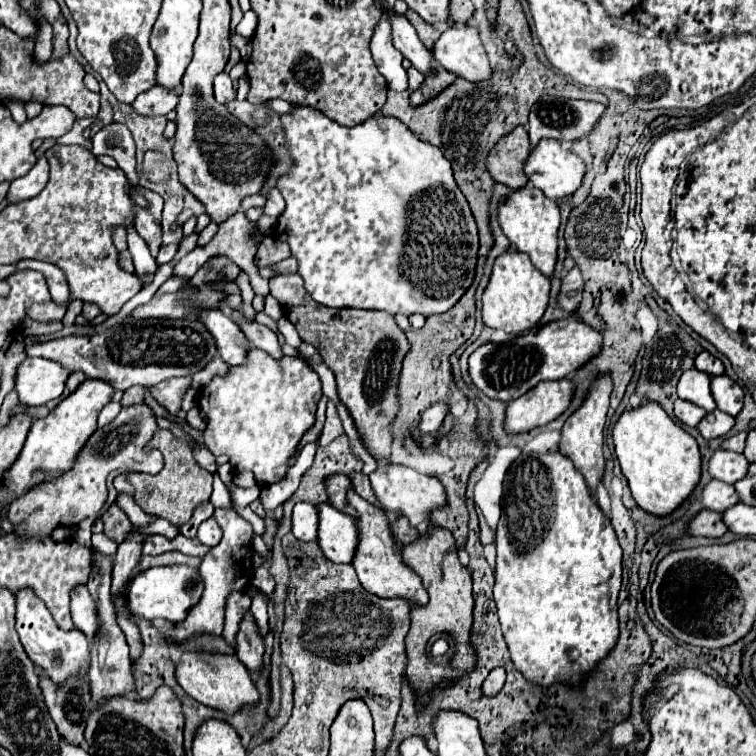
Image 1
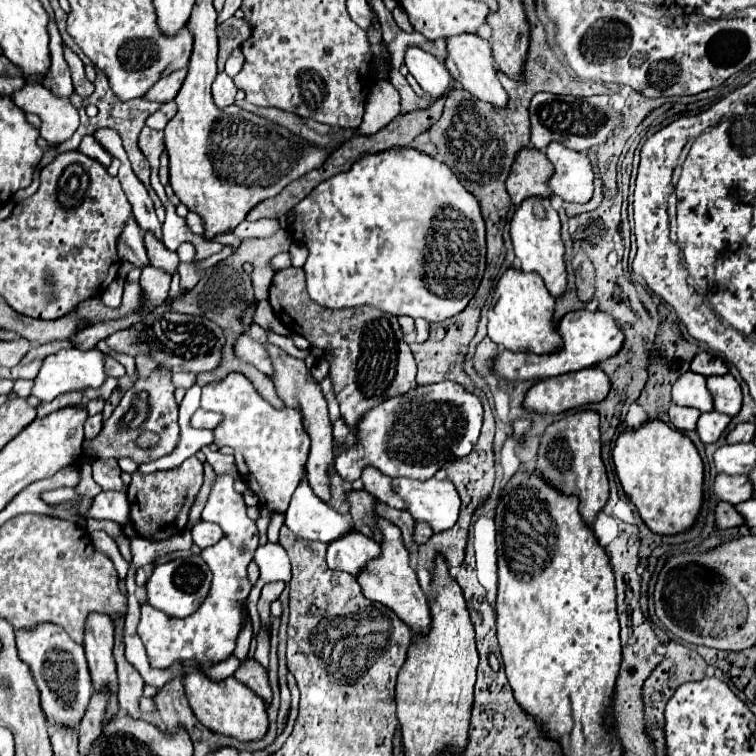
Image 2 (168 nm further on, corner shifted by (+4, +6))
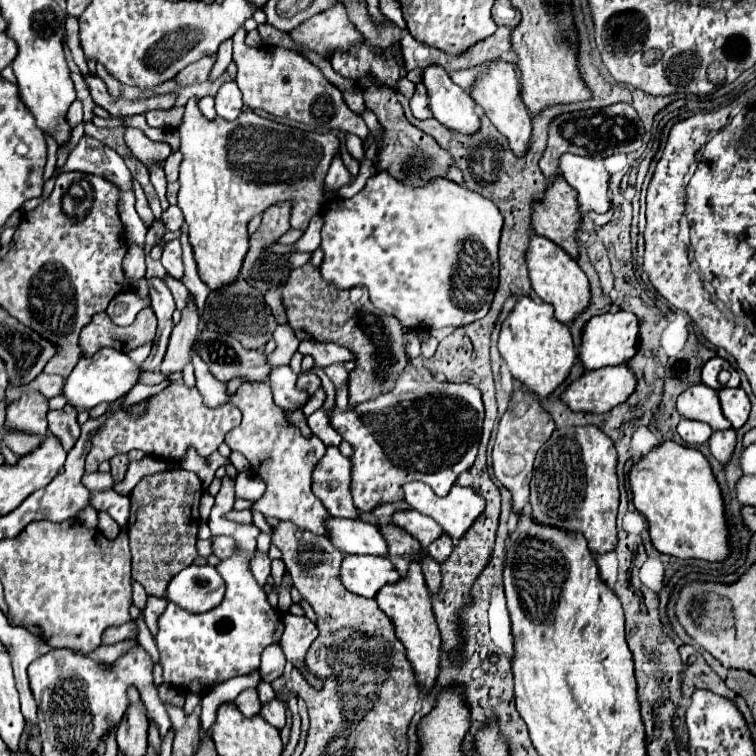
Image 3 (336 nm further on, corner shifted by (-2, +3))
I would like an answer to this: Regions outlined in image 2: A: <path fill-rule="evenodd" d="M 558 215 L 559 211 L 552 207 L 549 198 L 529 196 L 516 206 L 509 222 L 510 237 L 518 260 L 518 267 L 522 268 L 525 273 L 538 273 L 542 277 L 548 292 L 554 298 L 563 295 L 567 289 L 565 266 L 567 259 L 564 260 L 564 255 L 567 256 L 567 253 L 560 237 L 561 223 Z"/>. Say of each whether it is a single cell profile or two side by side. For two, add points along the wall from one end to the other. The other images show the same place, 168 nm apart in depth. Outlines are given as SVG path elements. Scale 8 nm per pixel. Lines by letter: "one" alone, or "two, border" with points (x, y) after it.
A: one

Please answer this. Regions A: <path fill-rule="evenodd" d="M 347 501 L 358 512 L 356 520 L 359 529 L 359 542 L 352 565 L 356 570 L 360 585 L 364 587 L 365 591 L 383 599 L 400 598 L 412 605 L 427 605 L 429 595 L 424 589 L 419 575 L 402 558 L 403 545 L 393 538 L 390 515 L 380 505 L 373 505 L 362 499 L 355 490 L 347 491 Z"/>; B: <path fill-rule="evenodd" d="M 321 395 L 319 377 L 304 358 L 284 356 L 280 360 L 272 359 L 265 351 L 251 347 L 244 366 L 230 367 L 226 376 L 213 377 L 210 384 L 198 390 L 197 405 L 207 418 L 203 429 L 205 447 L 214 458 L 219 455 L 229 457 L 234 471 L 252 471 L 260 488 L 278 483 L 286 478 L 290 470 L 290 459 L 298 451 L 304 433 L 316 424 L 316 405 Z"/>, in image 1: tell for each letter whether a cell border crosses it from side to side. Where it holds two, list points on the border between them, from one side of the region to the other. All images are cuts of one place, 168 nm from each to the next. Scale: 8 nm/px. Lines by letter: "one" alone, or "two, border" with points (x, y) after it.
A: one
B: one

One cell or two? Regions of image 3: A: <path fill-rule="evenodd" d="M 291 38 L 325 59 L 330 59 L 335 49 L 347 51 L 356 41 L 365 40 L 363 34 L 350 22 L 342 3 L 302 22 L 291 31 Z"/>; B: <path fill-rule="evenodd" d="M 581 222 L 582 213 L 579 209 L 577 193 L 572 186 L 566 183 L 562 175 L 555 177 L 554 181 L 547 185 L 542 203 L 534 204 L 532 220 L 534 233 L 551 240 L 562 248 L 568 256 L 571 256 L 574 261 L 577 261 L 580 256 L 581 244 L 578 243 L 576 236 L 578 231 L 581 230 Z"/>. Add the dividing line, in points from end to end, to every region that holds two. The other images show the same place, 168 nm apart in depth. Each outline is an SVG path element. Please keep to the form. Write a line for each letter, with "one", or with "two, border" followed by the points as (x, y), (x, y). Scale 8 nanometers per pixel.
A: one
B: one

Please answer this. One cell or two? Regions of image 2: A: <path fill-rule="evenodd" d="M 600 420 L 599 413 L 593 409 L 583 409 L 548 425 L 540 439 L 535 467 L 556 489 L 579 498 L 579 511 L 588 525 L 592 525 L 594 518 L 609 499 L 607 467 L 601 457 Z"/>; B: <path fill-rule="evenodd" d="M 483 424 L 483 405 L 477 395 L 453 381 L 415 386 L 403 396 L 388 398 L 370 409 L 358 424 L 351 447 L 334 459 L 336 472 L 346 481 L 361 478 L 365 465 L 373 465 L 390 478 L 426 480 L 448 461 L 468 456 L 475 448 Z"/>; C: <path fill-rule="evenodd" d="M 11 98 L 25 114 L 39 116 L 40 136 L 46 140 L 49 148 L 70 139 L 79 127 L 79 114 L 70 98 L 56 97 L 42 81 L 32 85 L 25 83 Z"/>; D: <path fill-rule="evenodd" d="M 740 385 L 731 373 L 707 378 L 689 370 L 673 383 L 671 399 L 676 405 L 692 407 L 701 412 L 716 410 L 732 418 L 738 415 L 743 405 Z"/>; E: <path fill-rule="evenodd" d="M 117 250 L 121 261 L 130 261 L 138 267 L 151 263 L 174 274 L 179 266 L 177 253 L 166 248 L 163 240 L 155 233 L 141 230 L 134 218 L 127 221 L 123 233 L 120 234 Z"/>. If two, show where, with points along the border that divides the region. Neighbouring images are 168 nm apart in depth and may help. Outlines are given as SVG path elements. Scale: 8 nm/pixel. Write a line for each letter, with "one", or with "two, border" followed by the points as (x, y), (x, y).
A: one
B: one
C: one
D: two, border (707, 378), (706, 387), (712, 399), (714, 409)
E: two, border (143, 230), (142, 240), (149, 262)

